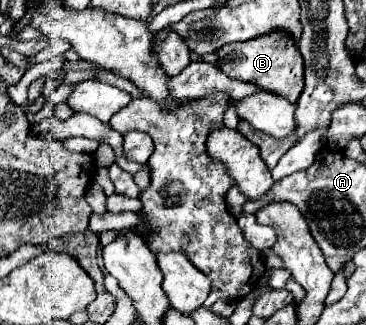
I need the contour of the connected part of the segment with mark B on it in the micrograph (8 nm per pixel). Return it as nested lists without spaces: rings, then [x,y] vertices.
[[[273,32],[267,36],[259,36],[247,42],[233,42],[223,46],[219,52],[221,72],[225,72],[233,80],[255,84],[267,92],[279,94],[287,98],[289,102],[297,102],[301,90],[303,90],[303,58],[289,34]]]

